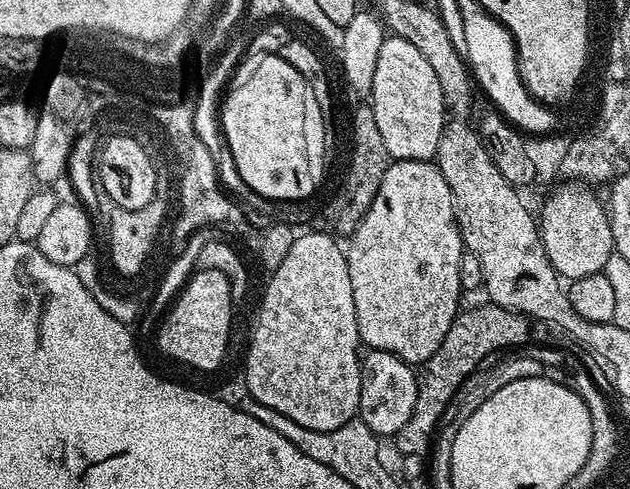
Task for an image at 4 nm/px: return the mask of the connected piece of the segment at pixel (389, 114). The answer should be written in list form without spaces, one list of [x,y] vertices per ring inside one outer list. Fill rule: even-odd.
[[[390,35],[384,39],[369,97],[374,107],[376,126],[380,129],[381,140],[391,160],[430,161],[437,156],[440,137],[448,122],[446,102],[444,93],[440,93],[440,80],[435,71],[428,66],[428,60],[422,56],[420,49],[416,49],[416,45],[412,45],[412,41],[404,41],[404,37],[399,35]]]

